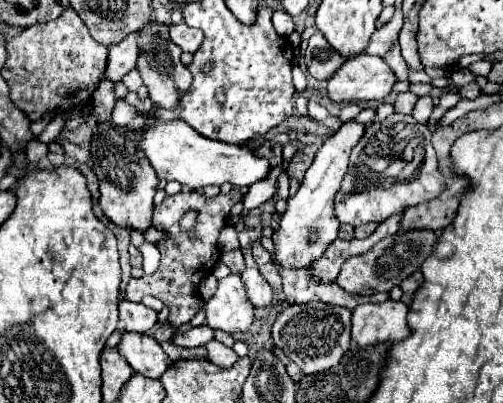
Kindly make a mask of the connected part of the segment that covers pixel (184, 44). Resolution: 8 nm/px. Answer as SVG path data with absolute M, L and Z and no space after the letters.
M180 23L180 25L170 25L170 39L182 49L182 51L188 51L188 53L194 53L202 39L204 39L204 33L194 29L194 27L188 27L186 23Z

